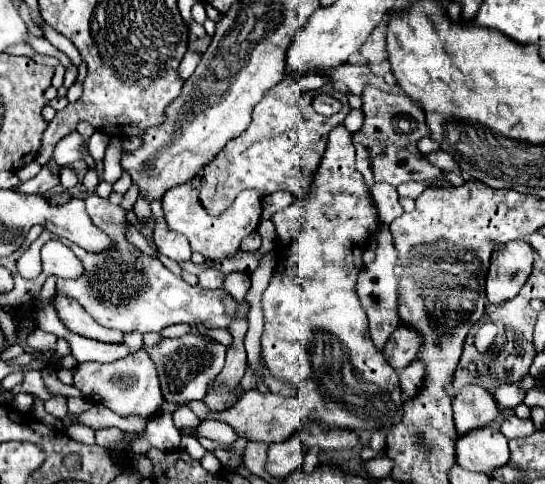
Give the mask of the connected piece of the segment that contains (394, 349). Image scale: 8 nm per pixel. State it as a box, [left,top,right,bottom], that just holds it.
[384,327,424,371]

